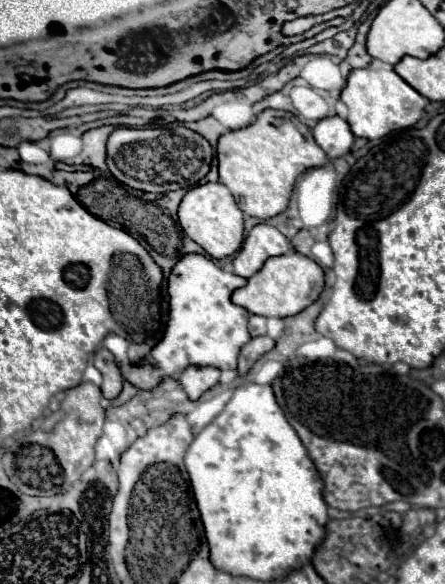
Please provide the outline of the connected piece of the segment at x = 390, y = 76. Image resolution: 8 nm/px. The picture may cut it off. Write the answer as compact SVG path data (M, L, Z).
M373 59L367 67L353 69L349 73L347 87L341 91L341 101L349 109L347 123L351 125L353 135L365 139L381 139L391 131L413 127L429 103L395 73L393 66L377 59Z

